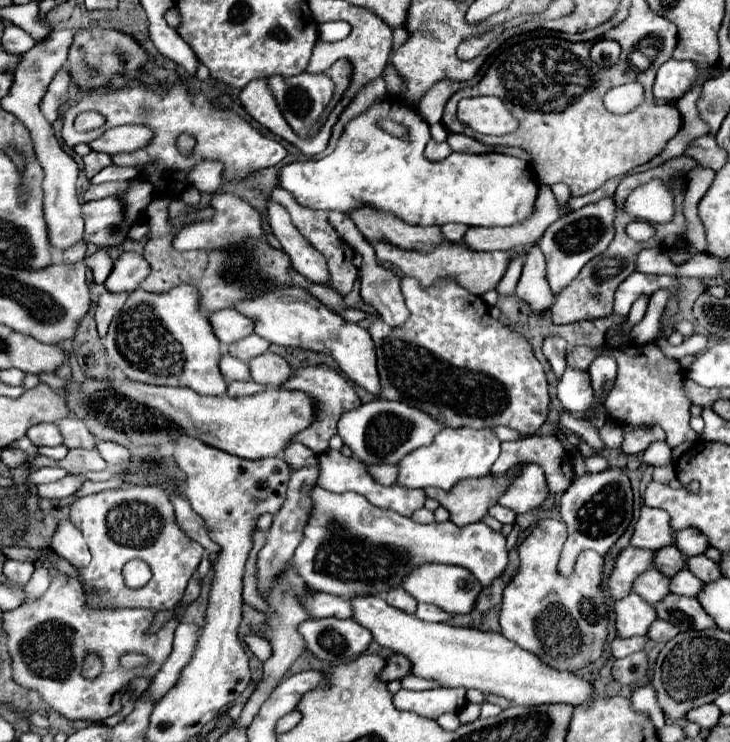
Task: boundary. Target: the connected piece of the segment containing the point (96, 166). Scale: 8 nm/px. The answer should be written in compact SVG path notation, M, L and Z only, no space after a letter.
M90 151L88 155L84 155L82 161L84 161L84 173L86 173L88 179L94 177L98 171L102 171L104 167L108 167L112 163L110 155L106 155L106 153L94 153L94 151Z

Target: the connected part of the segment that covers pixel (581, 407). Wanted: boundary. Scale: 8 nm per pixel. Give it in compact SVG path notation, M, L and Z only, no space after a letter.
M566 367L558 383L558 399L568 413L584 413L586 409L590 409L596 401L596 391L592 389L588 371Z

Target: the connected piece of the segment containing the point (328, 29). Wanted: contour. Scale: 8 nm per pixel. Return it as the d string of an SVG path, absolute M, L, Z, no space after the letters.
M330 21L330 23L320 23L318 33L322 41L340 41L350 33L350 25L346 21Z

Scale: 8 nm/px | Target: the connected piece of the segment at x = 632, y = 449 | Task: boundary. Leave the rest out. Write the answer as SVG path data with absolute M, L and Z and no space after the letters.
M624 427L624 441L622 441L622 451L626 455L634 455L644 451L652 441L656 439L666 439L664 431L660 431L660 427Z

